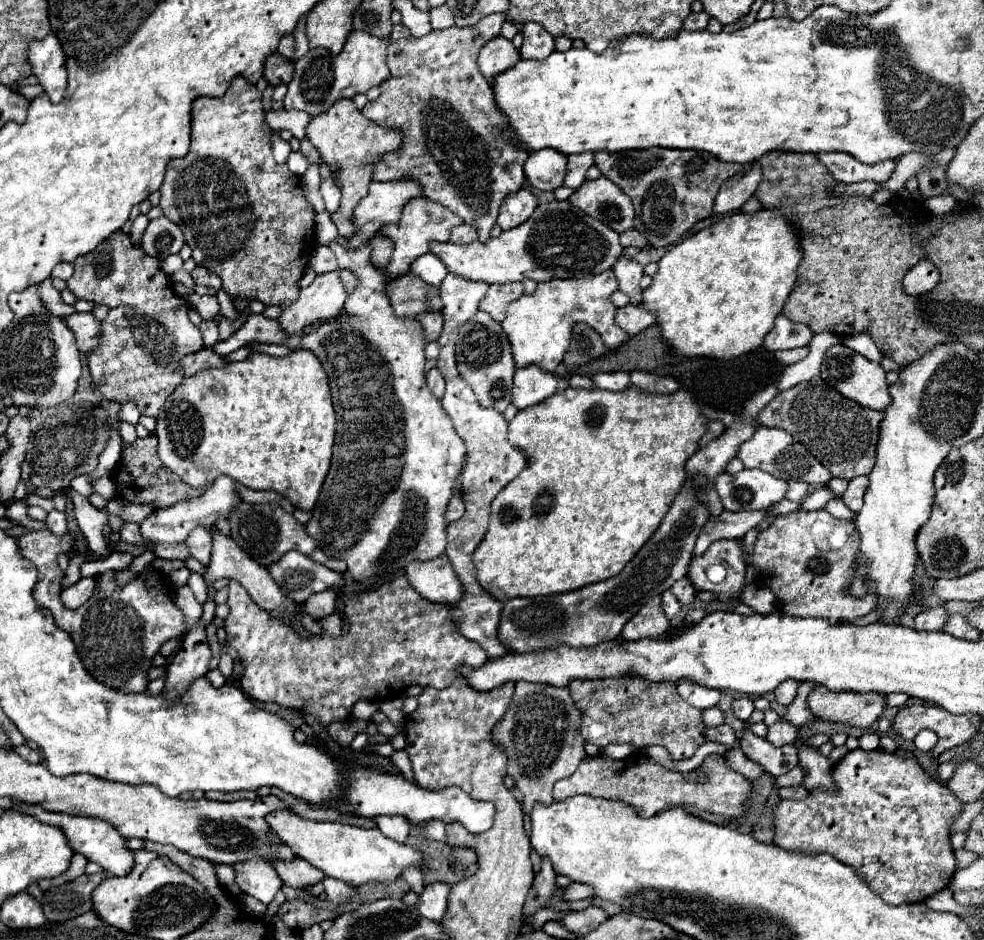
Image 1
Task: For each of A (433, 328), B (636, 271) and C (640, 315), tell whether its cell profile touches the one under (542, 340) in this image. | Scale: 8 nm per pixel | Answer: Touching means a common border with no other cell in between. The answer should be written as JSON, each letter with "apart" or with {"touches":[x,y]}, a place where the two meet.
{"A":"apart","B":{"touches":[615,278]},"C":{"touches":[619,325]}}

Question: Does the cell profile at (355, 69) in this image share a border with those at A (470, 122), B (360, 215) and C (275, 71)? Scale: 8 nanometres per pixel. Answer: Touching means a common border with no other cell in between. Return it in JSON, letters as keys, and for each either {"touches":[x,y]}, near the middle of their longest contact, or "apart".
{"A":{"touches":[387,64]},"B":"apart","C":{"touches":[293,73]}}

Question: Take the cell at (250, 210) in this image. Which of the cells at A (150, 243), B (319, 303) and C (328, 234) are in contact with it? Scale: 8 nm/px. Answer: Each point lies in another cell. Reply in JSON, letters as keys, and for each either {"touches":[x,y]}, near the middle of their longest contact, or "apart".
{"A":{"touches":[178,225]},"B":{"touches":[295,301]},"C":{"touches":[314,229]}}

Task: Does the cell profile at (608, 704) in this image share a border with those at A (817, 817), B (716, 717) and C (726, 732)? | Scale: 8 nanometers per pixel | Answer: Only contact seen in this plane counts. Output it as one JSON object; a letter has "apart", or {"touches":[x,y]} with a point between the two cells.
{"A":"apart","B":{"touches":[702,718]},"C":{"touches":[703,733]}}

